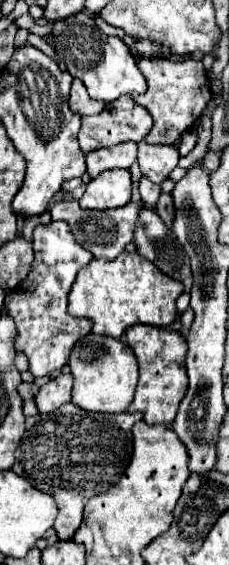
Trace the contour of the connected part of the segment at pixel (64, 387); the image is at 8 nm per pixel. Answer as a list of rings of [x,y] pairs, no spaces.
[[[61,374],[55,380],[51,380],[49,384],[41,386],[41,390],[35,396],[35,404],[39,414],[49,414],[55,412],[61,404],[71,400],[71,386],[73,386],[73,378],[71,374]]]

